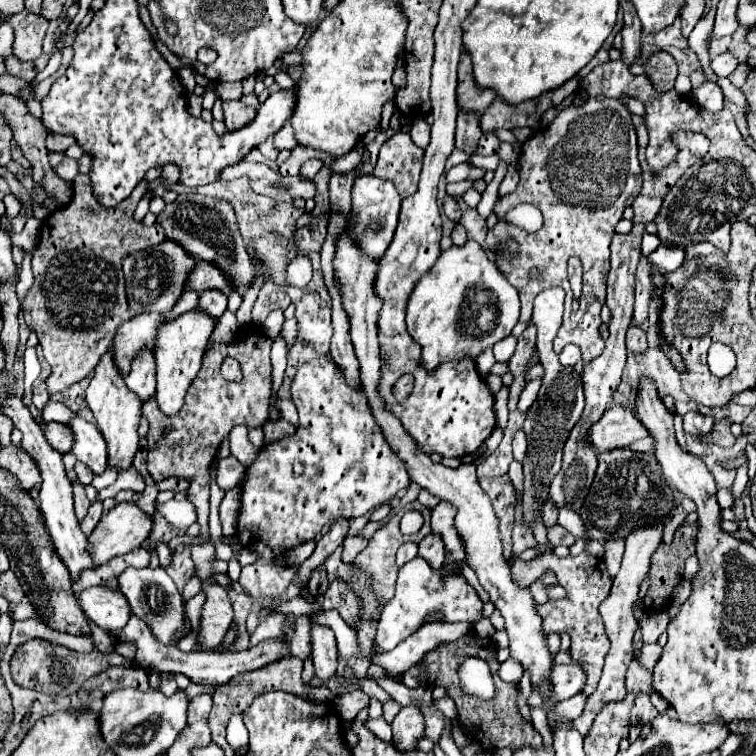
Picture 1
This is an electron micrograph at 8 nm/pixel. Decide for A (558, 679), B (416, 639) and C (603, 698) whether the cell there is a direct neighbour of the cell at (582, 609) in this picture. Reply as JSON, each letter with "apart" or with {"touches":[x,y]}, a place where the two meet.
{"A":{"touches":[583,673]},"B":"apart","C":{"touches":[606,636]}}

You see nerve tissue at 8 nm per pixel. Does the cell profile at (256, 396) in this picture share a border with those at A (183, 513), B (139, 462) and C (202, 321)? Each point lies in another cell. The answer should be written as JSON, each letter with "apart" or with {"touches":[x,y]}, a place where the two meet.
{"A":{"touches":[195,508]},"B":{"touches":[146,461]},"C":{"touches":[185,394]}}

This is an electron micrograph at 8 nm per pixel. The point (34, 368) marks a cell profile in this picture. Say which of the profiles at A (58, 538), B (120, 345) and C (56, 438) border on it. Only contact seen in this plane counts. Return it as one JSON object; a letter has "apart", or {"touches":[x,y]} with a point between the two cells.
{"A":{"touches":[23,403]},"B":"apart","C":"apart"}

